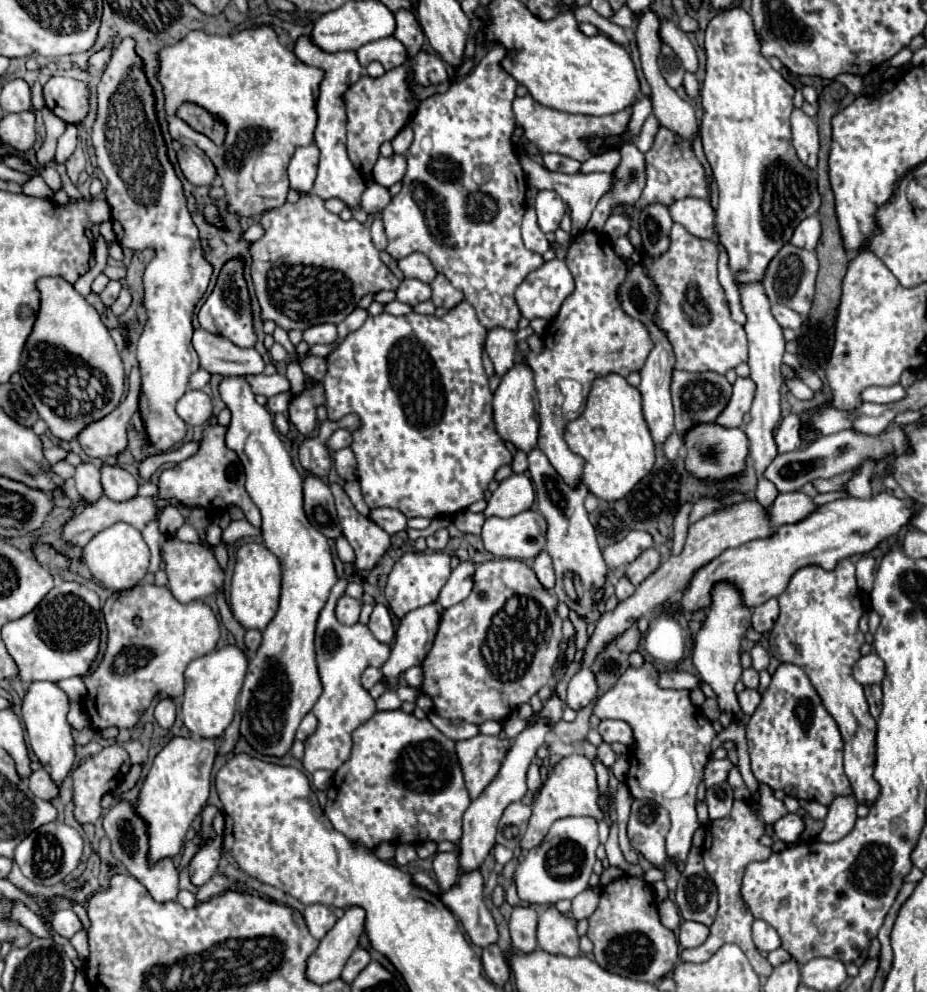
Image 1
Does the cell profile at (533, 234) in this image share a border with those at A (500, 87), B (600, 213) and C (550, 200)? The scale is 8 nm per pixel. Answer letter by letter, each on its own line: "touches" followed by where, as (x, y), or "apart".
A: touches (522, 238)
B: apart
C: touches (537, 220)

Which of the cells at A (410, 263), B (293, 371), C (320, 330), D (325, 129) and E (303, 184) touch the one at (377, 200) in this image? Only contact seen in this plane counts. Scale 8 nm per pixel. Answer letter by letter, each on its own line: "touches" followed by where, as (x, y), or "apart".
A: apart
B: apart
C: apart
D: touches (361, 195)
E: apart

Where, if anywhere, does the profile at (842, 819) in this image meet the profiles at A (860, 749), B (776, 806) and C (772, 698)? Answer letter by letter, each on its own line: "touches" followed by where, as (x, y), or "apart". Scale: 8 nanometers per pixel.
A: touches (854, 797)
B: apart
C: touches (838, 795)

